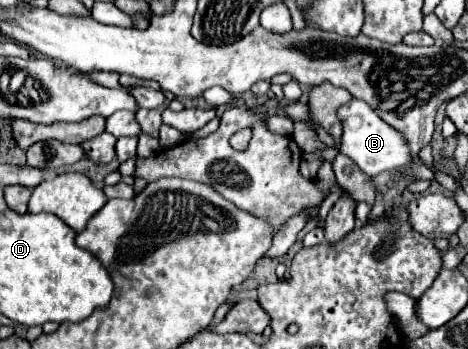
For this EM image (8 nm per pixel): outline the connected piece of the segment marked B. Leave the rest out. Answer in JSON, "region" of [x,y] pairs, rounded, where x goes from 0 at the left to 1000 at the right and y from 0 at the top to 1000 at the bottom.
{"region":[[[752,284],[752,289],[735,295],[731,307],[722,307],[718,330],[731,352],[726,438],[748,450],[778,501],[795,507],[816,490],[838,490],[876,461],[863,393],[846,370],[838,370],[829,352],[821,352],[803,330],[803,318],[795,318],[795,307],[786,307],[786,295],[769,289],[769,284]]]}

